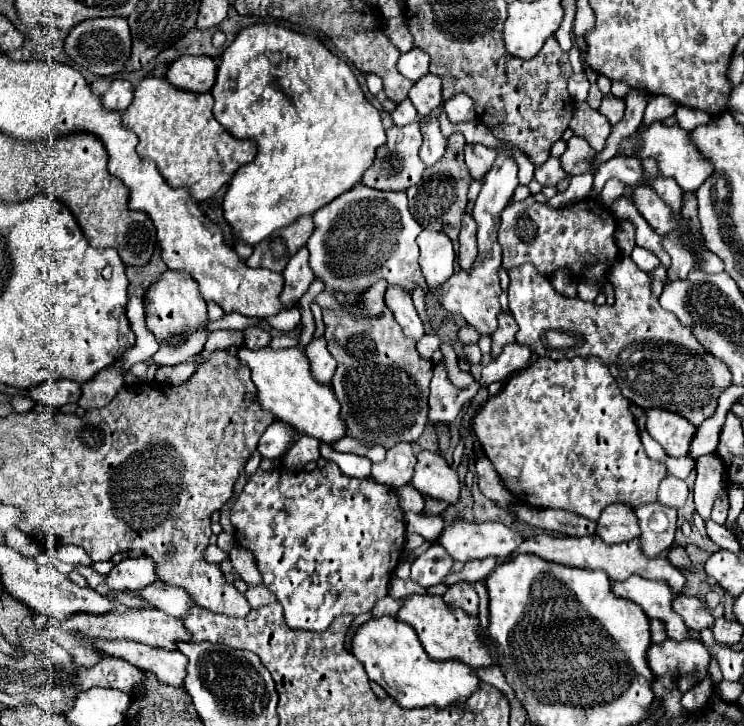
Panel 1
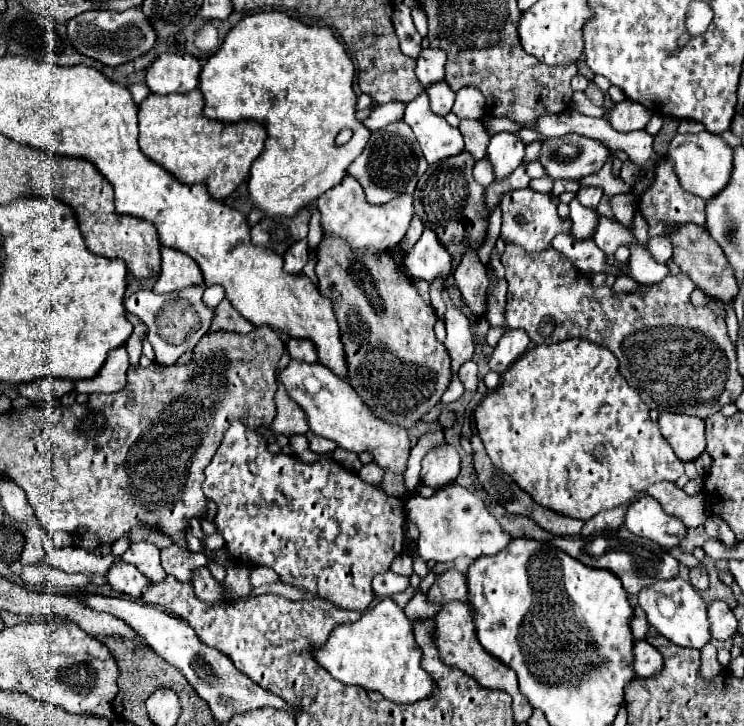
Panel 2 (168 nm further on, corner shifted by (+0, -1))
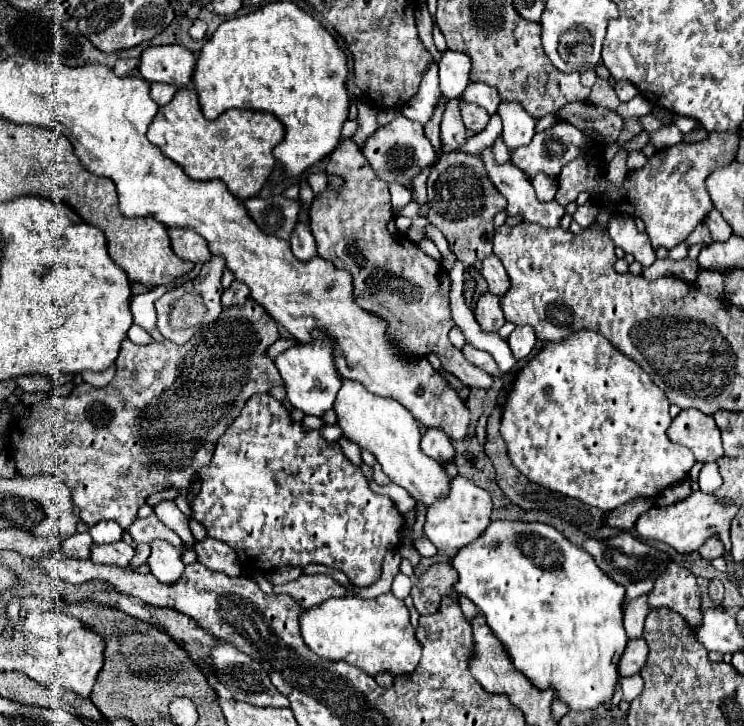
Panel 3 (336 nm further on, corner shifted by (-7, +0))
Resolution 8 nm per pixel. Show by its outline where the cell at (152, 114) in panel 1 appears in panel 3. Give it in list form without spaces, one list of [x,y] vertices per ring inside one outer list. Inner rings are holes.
[[[180,88],[174,100],[168,106],[162,106],[160,112],[156,114],[154,122],[148,128],[148,140],[158,146],[168,158],[172,158],[182,170],[192,178],[192,180],[222,180],[228,190],[238,198],[238,200],[248,200],[256,196],[262,186],[266,184],[268,176],[274,170],[274,154],[272,150],[284,140],[284,124],[274,118],[270,112],[258,112],[258,110],[228,110],[216,120],[206,120],[200,112],[198,96],[194,88]]]

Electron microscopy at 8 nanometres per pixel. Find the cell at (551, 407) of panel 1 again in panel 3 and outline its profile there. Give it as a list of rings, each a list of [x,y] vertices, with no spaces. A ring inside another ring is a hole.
[[[582,330],[582,332],[572,332],[564,342],[554,342],[554,344],[546,344],[530,362],[524,364],[524,368],[518,372],[516,380],[514,380],[514,388],[506,400],[504,406],[504,416],[502,416],[502,438],[508,446],[508,456],[512,460],[512,464],[526,476],[530,478],[534,484],[544,486],[552,492],[570,496],[570,498],[578,498],[590,506],[598,506],[602,510],[614,510],[618,506],[622,506],[628,500],[634,498],[656,498],[660,496],[668,486],[682,482],[688,478],[690,468],[696,464],[694,454],[686,448],[686,446],[678,446],[672,444],[670,438],[666,436],[666,430],[670,426],[670,402],[666,400],[666,394],[652,382],[652,378],[628,356],[622,356],[622,352],[618,352],[618,348],[614,348],[604,336],[598,336],[598,332],[590,332],[590,330]]]

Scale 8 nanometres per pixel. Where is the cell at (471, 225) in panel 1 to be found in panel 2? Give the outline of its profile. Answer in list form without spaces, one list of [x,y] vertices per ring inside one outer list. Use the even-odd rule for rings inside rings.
[[[467,249],[453,277],[467,307],[471,309],[473,315],[479,317],[485,311],[485,291],[487,291],[489,279],[487,279],[487,269],[479,259],[477,249]]]

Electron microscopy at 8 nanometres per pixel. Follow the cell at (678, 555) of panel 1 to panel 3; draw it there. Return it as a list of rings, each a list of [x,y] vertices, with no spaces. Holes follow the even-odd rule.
[[[710,580],[710,586],[708,586],[708,594],[712,598],[712,602],[716,606],[722,608],[722,600],[724,600],[724,586],[720,580]]]

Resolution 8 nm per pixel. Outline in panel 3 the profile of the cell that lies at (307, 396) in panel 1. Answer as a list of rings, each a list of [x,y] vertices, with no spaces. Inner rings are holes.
[[[344,380],[334,402],[334,410],[338,414],[338,426],[342,428],[342,434],[348,440],[356,442],[362,450],[374,452],[376,460],[390,476],[390,480],[402,486],[416,502],[430,506],[436,500],[448,496],[452,478],[442,464],[436,464],[436,460],[420,452],[420,428],[410,410],[406,410],[396,400],[368,392],[362,384],[352,380]]]

